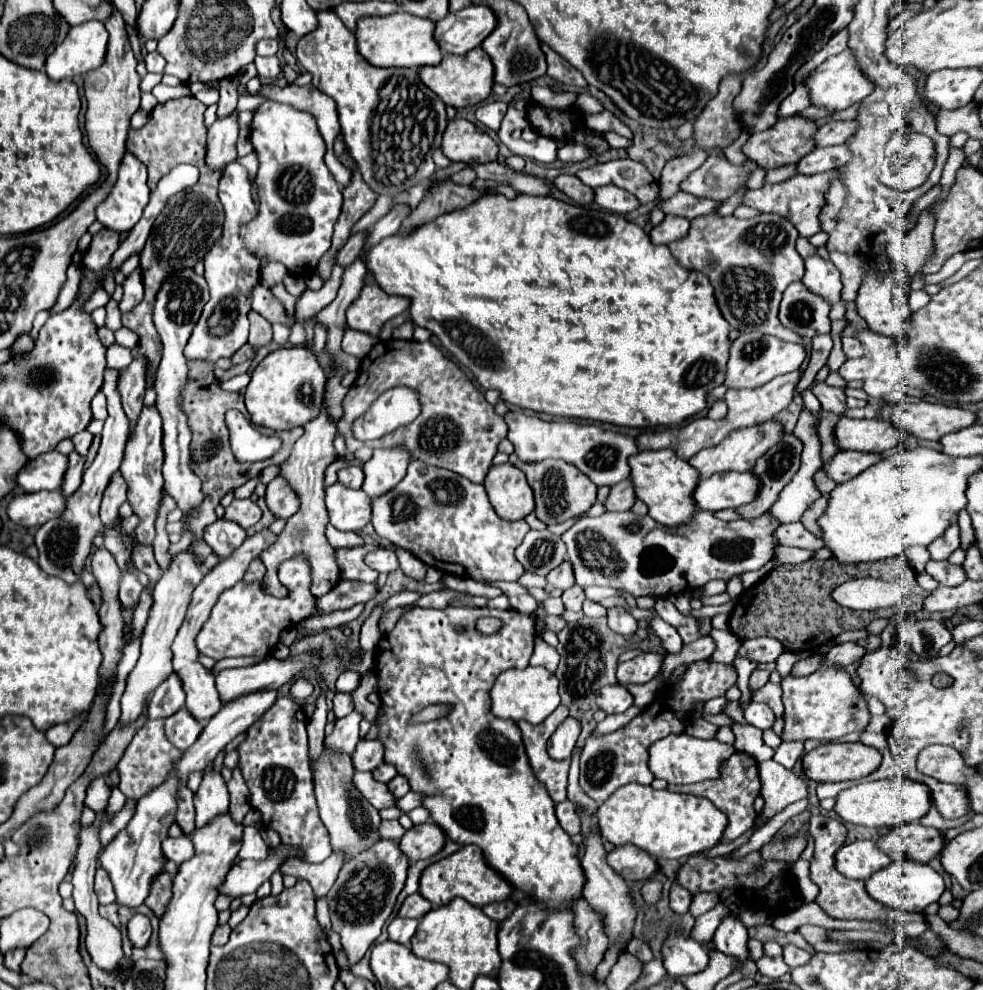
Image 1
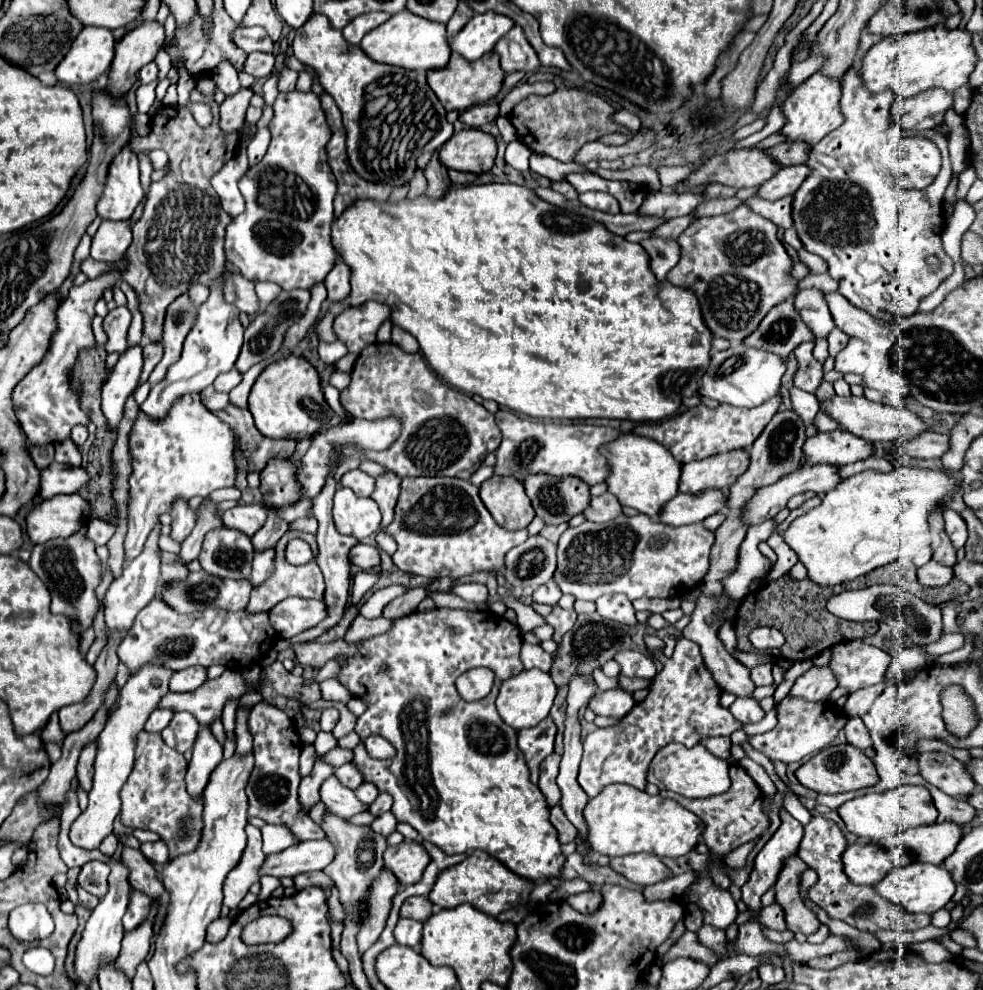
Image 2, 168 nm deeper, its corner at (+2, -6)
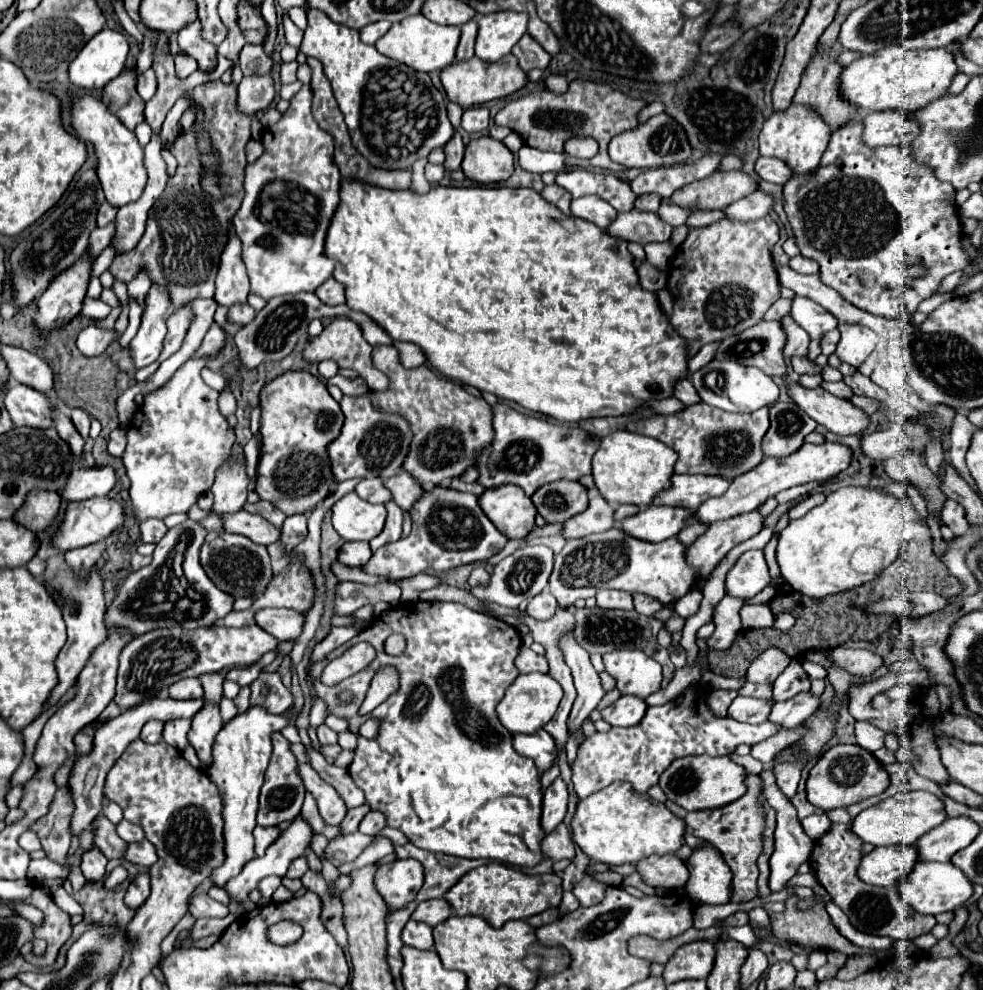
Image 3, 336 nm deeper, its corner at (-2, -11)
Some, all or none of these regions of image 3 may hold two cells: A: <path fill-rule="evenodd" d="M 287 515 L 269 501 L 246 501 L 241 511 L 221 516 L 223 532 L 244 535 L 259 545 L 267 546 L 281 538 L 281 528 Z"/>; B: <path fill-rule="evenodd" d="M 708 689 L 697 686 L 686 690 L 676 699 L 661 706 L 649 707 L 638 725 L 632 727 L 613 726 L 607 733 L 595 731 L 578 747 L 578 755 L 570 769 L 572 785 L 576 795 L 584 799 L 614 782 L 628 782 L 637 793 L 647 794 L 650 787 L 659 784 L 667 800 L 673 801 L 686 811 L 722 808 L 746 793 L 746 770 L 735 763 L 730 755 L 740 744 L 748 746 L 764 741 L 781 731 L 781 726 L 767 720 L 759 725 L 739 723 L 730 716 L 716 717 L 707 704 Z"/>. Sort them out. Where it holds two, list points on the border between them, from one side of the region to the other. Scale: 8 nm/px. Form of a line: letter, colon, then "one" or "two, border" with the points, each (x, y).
A: two, border (243, 509), (263, 516), (280, 528)
B: two, border (729, 756), (695, 754), (678, 757), (658, 777), (659, 783)

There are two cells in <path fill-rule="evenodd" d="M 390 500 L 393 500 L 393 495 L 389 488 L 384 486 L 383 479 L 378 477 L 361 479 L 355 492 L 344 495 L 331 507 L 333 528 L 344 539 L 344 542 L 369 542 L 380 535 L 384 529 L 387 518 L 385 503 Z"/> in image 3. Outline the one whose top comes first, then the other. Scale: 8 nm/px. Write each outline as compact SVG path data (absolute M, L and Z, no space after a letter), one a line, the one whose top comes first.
M364 478L359 480L358 486L355 488L357 495L365 501L375 504L385 504L393 500L393 495L387 486L384 486L381 478Z
M356 492L341 497L331 510L333 528L344 542L375 539L384 529L387 518L385 504L365 501Z

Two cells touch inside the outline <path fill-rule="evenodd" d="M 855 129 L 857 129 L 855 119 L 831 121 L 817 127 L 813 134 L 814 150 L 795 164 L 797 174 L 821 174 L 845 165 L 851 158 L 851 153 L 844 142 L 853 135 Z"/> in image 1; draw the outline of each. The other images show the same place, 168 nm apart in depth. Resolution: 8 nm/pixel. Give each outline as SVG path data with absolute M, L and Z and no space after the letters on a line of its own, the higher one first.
M855 119L840 122L831 121L824 124L824 126L819 126L813 134L815 147L843 145L853 135L855 129L857 129Z
M832 145L822 148L814 147L809 154L803 156L800 162L795 164L797 174L813 175L821 174L845 165L851 158L846 145Z

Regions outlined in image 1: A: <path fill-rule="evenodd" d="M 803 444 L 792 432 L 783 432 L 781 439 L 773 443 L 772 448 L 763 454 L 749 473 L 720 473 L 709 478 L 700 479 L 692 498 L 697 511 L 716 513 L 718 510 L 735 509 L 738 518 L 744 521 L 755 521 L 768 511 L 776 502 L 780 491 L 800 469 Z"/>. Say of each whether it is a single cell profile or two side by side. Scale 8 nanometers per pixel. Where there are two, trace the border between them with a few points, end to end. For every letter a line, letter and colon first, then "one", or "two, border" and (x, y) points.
A: two, border (752, 472), (757, 481), (756, 492), (751, 501), (738, 505), (735, 509)

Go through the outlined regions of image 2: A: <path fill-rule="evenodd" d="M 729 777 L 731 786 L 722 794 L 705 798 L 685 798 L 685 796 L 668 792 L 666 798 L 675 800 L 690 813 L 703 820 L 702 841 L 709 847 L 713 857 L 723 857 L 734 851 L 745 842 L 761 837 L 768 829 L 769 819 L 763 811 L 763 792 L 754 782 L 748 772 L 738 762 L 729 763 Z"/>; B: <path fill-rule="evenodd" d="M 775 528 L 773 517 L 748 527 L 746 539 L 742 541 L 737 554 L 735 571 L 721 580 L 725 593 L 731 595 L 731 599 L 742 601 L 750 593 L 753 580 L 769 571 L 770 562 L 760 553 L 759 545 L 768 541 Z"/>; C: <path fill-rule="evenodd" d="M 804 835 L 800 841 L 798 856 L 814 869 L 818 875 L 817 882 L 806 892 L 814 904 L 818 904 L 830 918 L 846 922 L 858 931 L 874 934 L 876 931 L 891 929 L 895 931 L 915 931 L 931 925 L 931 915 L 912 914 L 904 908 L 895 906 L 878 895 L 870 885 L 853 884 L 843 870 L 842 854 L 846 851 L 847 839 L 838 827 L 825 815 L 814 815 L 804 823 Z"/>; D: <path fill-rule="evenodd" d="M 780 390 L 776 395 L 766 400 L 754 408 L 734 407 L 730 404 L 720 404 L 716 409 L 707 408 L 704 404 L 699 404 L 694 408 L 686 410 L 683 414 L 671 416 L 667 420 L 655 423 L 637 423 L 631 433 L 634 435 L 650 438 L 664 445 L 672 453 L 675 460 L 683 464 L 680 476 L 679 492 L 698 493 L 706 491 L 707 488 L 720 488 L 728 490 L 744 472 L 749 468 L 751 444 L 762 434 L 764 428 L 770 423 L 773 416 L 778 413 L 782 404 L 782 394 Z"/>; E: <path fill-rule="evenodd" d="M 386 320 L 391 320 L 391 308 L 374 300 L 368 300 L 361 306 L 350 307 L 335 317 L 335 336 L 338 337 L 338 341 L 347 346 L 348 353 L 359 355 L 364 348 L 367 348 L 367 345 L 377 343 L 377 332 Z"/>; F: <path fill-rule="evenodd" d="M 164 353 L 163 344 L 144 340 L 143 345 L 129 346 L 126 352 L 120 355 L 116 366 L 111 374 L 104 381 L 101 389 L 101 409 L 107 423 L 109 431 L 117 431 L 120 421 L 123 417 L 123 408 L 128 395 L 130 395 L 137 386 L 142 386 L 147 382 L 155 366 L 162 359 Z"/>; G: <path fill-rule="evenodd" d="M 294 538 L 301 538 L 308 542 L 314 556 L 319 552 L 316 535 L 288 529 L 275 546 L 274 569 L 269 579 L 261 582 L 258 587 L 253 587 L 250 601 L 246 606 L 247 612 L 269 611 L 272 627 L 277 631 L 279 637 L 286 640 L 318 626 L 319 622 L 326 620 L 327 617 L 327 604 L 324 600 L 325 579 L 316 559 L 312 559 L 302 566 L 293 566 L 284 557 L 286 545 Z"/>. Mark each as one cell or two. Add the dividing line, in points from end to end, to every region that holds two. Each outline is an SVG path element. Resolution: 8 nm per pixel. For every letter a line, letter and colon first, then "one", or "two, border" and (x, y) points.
A: one
B: one
C: one
D: two, border (748, 449), (738, 447), (732, 450), (720, 451), (702, 459), (696, 459), (683, 464)
E: one
F: two, border (141, 345), (142, 366), (137, 379), (137, 385)
G: two, border (323, 599), (289, 596), (279, 601), (269, 611)

